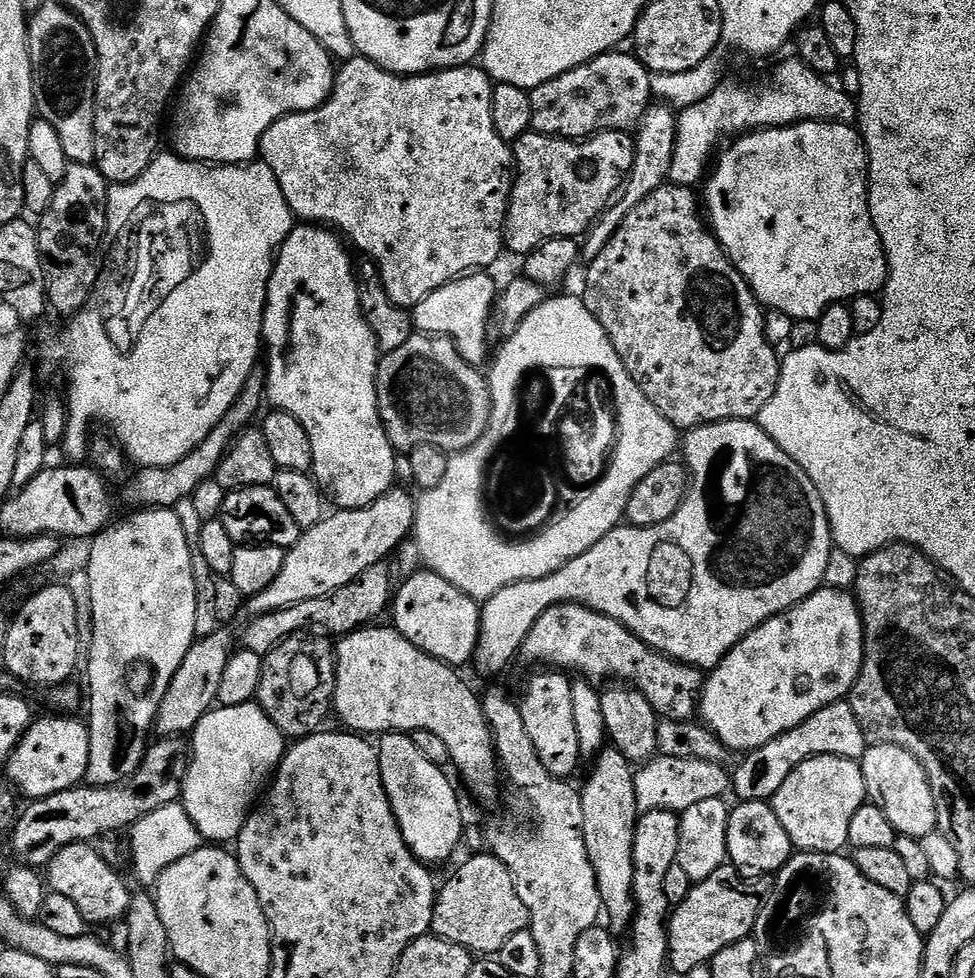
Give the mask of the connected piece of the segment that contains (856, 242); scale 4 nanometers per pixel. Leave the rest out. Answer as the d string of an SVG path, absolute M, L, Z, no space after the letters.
M801 120L799 124L790 124L786 128L762 128L735 137L719 153L703 188L702 204L706 209L707 223L716 235L716 241L724 248L729 262L740 271L742 278L752 287L752 293L765 309L782 310L782 314L789 316L792 321L816 321L832 304L852 302L855 296L868 296L871 292L879 293L888 281L888 256L878 238L878 230L874 230L874 222L870 218L868 151L864 148L864 140L859 131L853 125L829 124L823 120Z

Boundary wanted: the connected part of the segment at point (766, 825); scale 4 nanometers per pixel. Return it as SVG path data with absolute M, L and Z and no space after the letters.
M741 800L728 814L726 846L731 867L748 878L768 876L787 869L788 859L794 854L790 834L778 822L771 803L766 800Z

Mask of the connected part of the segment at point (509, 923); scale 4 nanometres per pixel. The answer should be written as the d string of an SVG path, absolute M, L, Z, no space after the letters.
M472 856L448 881L439 885L436 905L432 911L431 935L454 942L480 958L492 958L500 953L509 938L525 931L528 911L514 890L510 870L496 856Z

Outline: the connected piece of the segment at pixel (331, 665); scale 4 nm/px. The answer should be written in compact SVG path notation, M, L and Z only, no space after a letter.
M297 634L284 640L264 657L262 682L258 682L255 703L268 715L270 722L288 738L303 738L325 727L324 719L333 711L336 694L336 649L331 639L319 634Z

